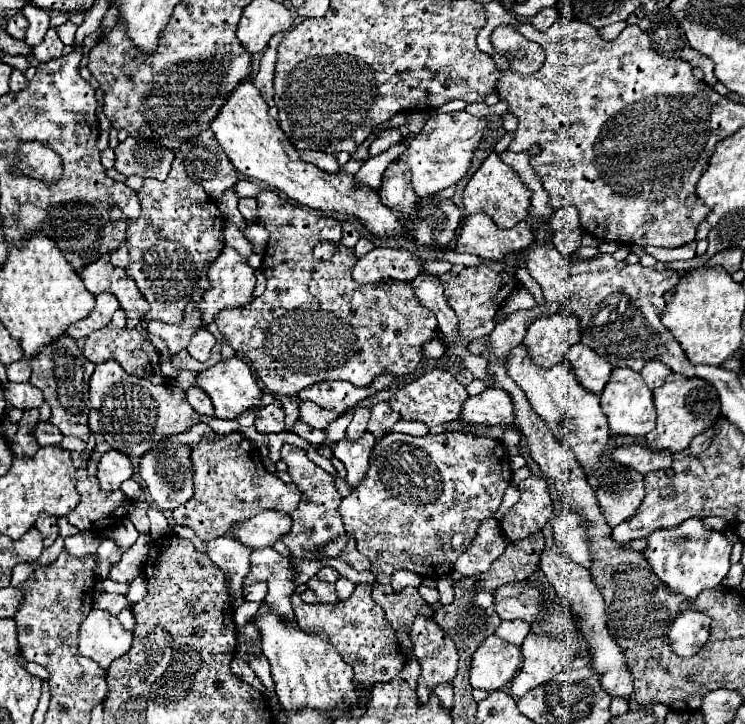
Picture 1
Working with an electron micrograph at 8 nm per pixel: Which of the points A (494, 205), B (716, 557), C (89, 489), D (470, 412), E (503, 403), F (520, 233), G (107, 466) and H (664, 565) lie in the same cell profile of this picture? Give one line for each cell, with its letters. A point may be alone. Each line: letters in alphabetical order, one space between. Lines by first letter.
A
B H
C
D E
F
G

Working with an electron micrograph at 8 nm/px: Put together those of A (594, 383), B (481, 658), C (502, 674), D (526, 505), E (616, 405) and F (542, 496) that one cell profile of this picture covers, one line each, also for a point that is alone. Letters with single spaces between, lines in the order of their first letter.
A
B C
D F
E

